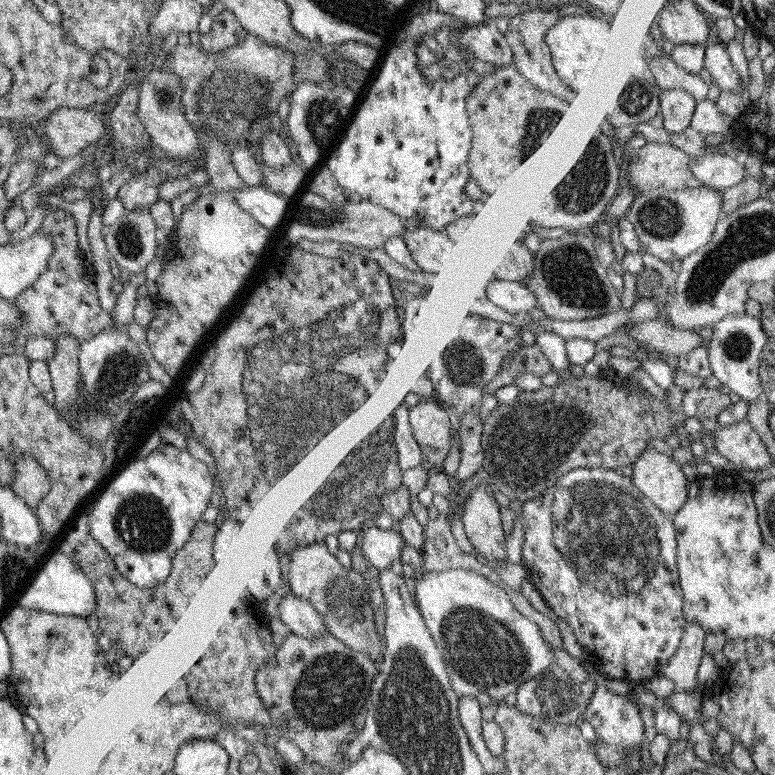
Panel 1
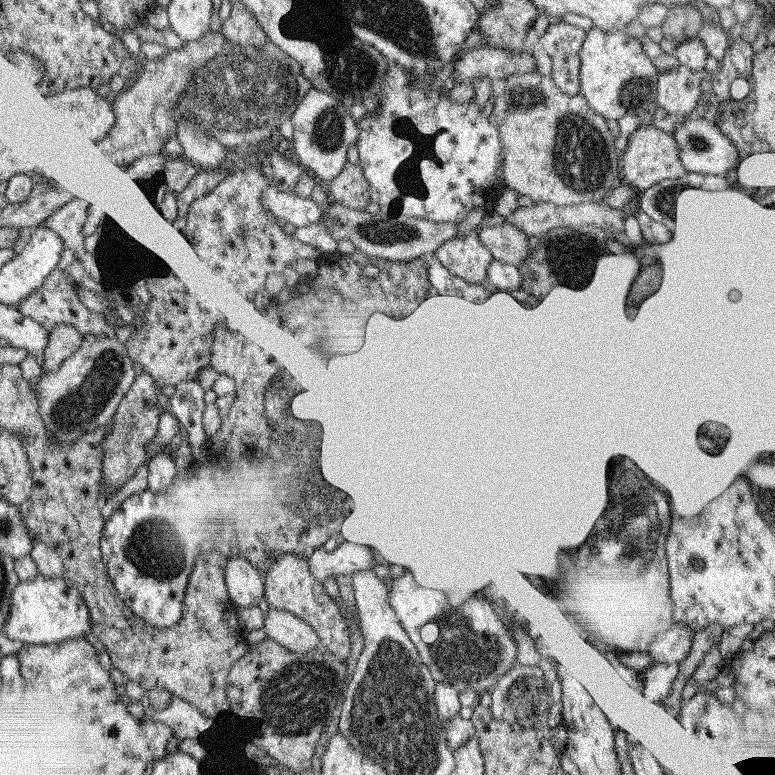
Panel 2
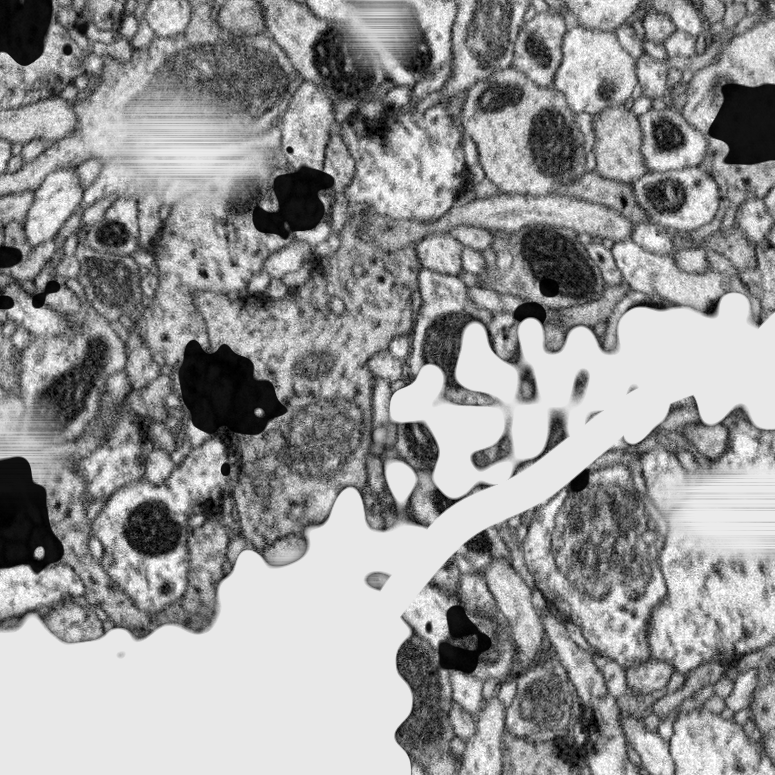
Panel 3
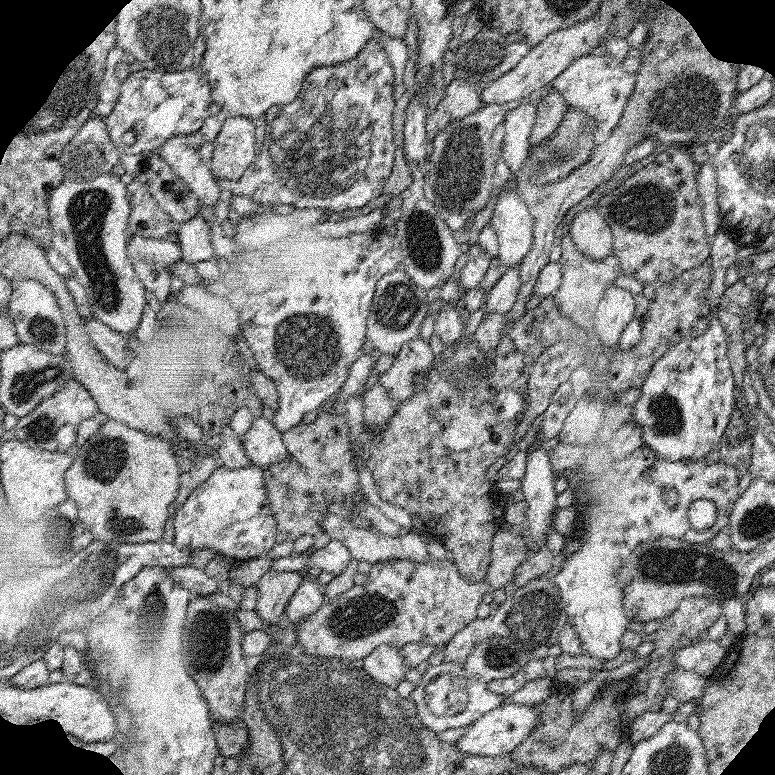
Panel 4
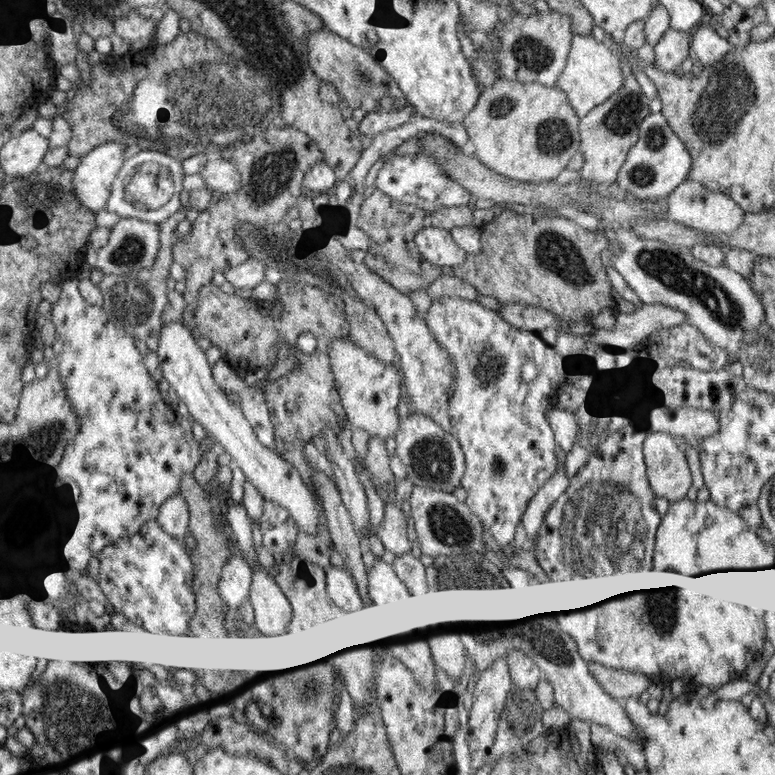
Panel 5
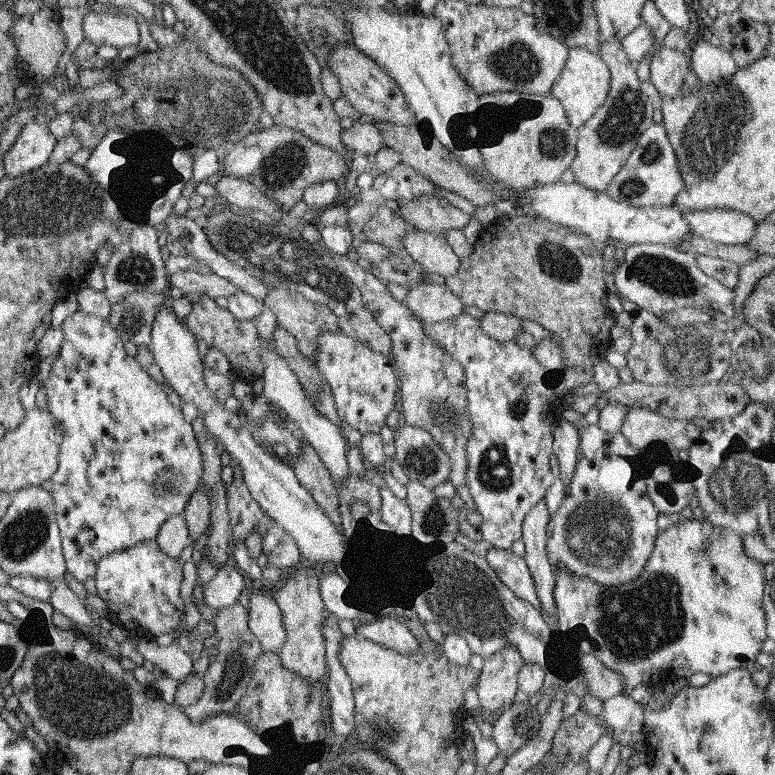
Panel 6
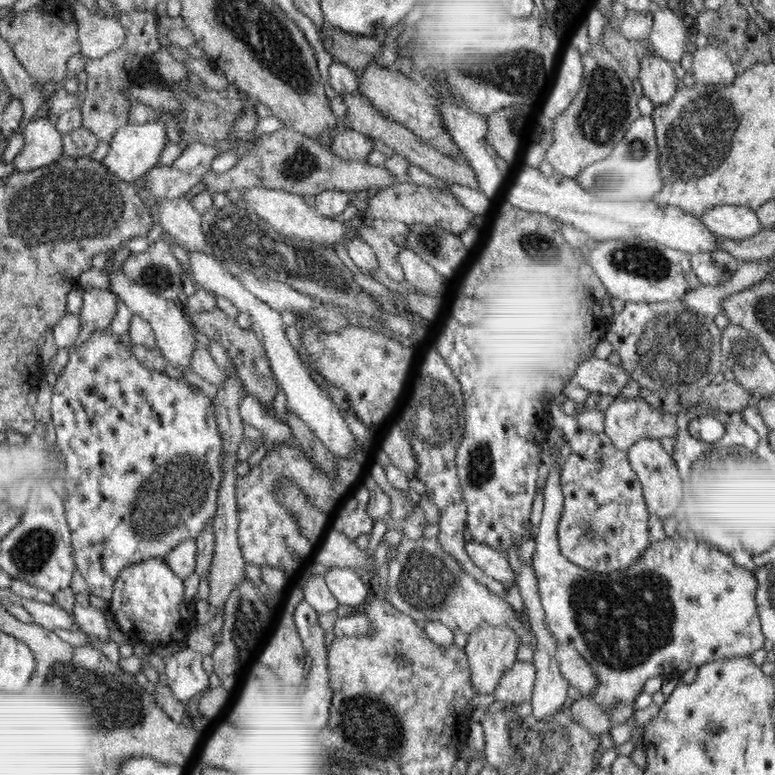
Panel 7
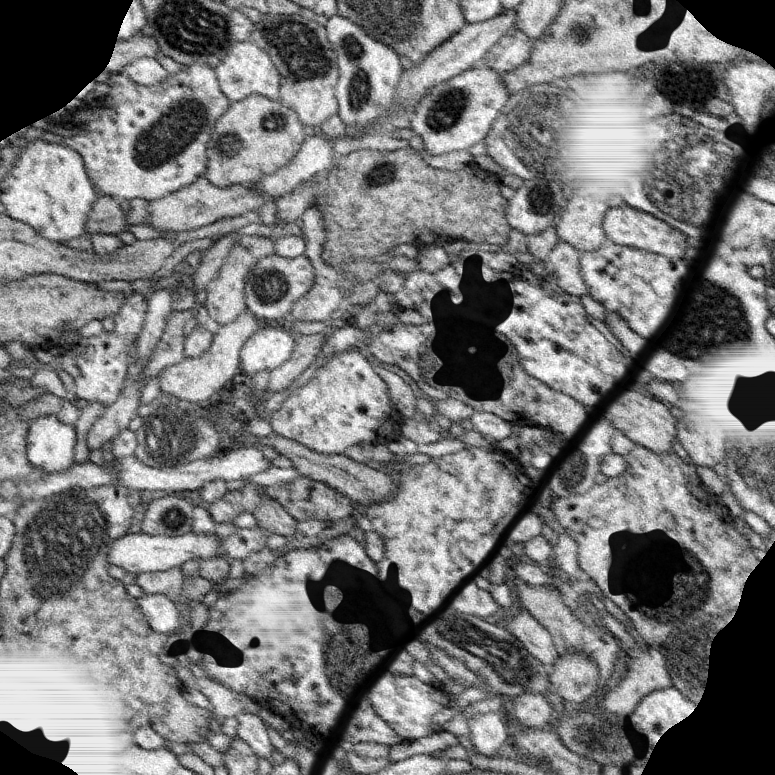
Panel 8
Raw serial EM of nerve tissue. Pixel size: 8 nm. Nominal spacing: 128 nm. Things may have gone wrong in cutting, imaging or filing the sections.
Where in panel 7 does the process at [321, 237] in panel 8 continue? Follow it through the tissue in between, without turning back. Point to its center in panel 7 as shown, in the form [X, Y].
[418, 272]

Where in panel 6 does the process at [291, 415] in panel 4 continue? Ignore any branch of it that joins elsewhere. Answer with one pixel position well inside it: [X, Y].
[509, 472]

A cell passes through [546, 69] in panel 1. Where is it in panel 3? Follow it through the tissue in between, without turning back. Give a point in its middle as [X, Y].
[538, 52]

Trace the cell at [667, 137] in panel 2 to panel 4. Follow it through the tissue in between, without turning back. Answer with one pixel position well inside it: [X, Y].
[51, 424]

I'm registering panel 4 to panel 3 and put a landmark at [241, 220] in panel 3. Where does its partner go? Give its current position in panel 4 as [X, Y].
[391, 599]

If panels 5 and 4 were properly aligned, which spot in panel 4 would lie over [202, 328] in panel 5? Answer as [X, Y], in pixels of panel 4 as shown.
[498, 546]

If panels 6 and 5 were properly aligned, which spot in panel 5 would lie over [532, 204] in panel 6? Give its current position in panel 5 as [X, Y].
[532, 193]

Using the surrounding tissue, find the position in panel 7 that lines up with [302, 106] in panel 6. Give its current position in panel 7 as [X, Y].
[311, 111]

